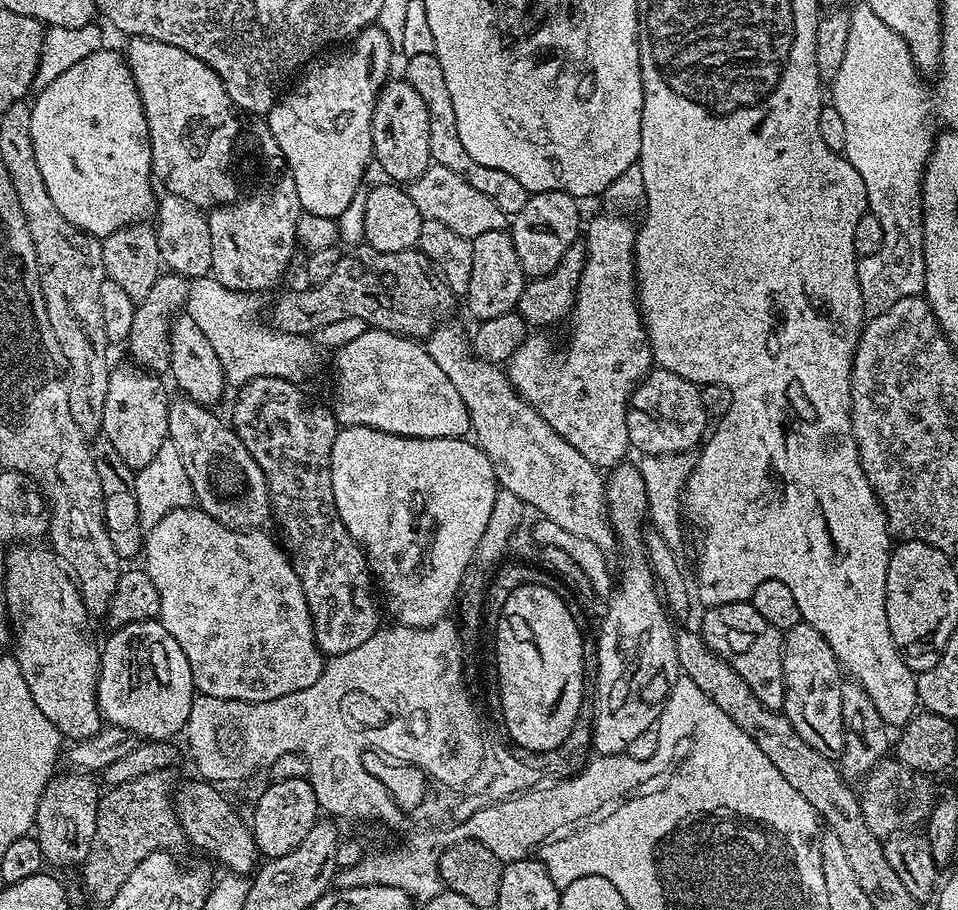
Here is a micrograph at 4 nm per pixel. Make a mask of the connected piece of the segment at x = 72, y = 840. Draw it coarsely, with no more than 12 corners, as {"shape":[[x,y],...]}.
{"shape":[[53,775],[36,811],[45,865],[83,865],[101,787]]}

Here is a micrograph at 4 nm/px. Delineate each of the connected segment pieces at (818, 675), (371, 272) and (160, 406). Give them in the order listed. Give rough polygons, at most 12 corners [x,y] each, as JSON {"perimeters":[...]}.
{"perimeters":[[[806,623],[782,636],[782,713],[819,754],[844,745],[842,669]],[[355,245],[330,278],[284,292],[271,327],[330,322],[426,338],[452,312],[419,247]],[[112,368],[102,434],[126,465],[150,464],[168,438],[159,375]]]}

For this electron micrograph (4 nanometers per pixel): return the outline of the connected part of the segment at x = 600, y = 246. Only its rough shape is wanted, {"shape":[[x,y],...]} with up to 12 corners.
{"shape":[[587,221],[564,349],[530,334],[517,394],[586,462],[630,452],[652,371],[636,229]]}

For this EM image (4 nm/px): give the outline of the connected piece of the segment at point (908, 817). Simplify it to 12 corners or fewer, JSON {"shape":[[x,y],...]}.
{"shape":[[895,758],[858,784],[870,834],[923,825],[937,797]]}

